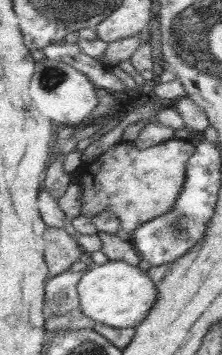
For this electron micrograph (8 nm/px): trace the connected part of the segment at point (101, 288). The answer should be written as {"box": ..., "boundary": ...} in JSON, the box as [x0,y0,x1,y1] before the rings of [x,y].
{"box":[77,260,157,328],"boundary":[[[111,260],[89,267],[77,283],[77,292],[83,314],[111,328],[135,328],[145,319],[157,299],[157,290],[148,272],[123,260]]]}

